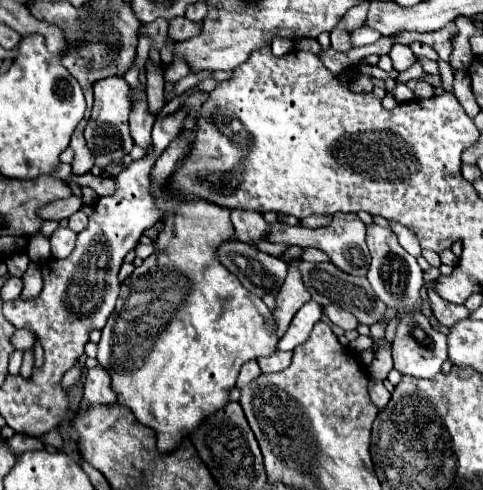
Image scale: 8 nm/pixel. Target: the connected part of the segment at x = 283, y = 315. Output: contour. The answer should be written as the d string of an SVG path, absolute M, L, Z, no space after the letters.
M293 259L293 261L289 263L287 279L285 279L283 287L279 289L279 293L277 293L277 297L275 297L273 319L275 319L275 323L277 323L277 337L279 337L279 339L281 339L283 333L287 331L287 325L291 323L291 317L295 317L297 309L311 299L307 287L305 287L303 281L301 281L299 271L295 269L295 261L297 261L297 259Z

